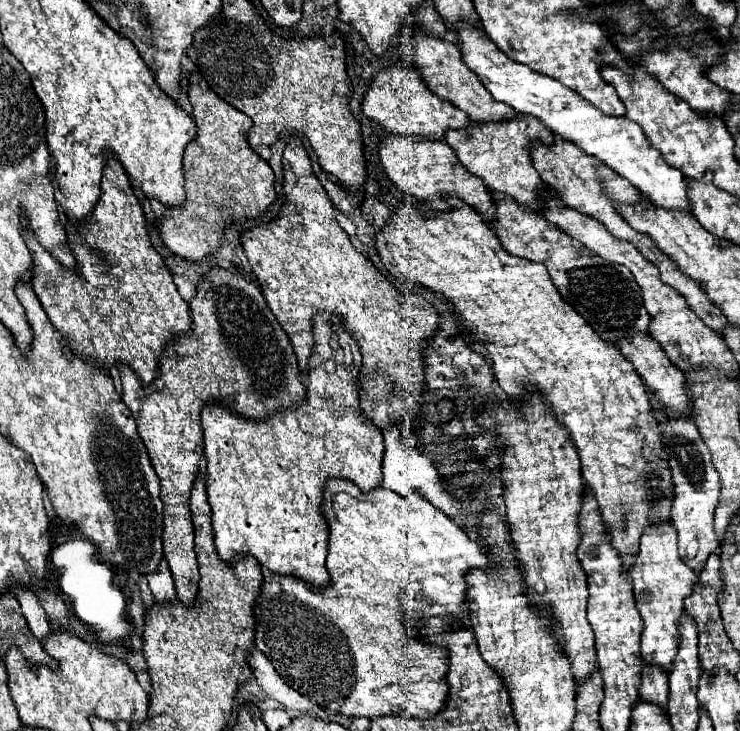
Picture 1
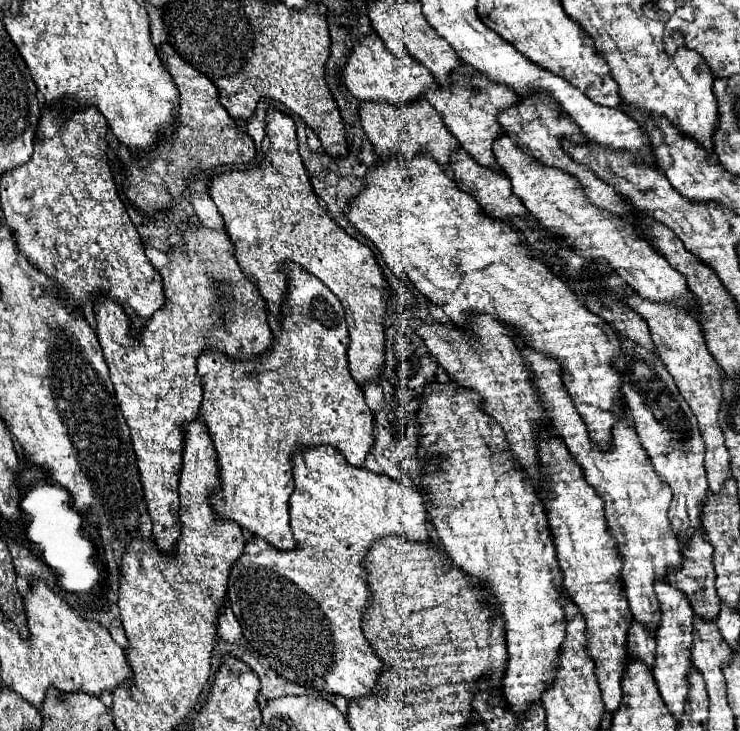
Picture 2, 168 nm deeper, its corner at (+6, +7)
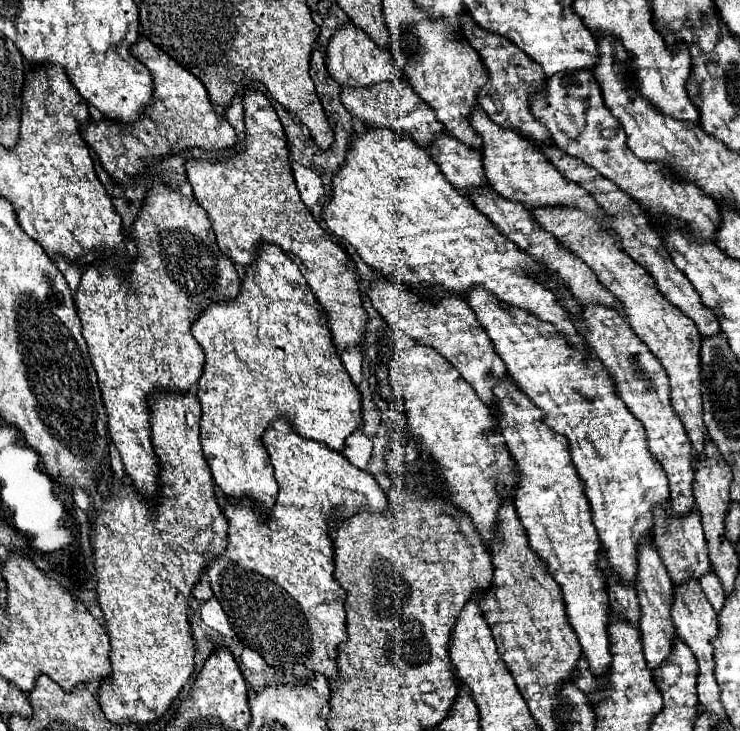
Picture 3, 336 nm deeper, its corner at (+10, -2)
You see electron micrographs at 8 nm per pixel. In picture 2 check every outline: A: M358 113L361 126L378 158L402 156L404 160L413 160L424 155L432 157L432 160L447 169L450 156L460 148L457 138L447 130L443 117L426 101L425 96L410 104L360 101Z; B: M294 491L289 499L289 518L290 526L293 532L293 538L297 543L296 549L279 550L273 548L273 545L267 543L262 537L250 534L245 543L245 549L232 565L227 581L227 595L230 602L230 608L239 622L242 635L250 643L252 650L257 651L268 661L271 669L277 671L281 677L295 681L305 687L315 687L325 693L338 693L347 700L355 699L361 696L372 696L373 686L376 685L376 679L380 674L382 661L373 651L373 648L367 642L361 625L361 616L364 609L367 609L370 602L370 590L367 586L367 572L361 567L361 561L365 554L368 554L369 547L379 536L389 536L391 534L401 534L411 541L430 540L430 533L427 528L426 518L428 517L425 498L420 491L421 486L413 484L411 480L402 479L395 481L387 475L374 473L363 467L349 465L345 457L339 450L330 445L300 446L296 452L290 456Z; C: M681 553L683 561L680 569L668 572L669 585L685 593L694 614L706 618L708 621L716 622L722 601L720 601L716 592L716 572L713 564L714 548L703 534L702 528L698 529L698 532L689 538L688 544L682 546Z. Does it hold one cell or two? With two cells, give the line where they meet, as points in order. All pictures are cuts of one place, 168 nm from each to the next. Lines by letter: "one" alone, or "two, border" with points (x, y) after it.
A: one
B: one
C: one

